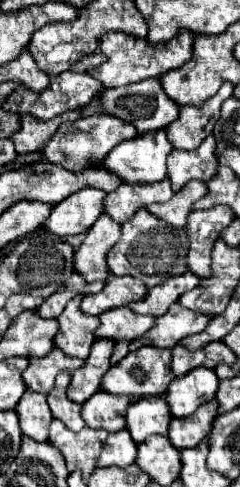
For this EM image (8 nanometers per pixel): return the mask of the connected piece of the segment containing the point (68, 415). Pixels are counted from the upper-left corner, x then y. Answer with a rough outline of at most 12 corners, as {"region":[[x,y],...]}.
{"region":[[70,373],[56,375],[48,393],[52,415],[70,431],[80,431],[80,405],[66,397]]}

